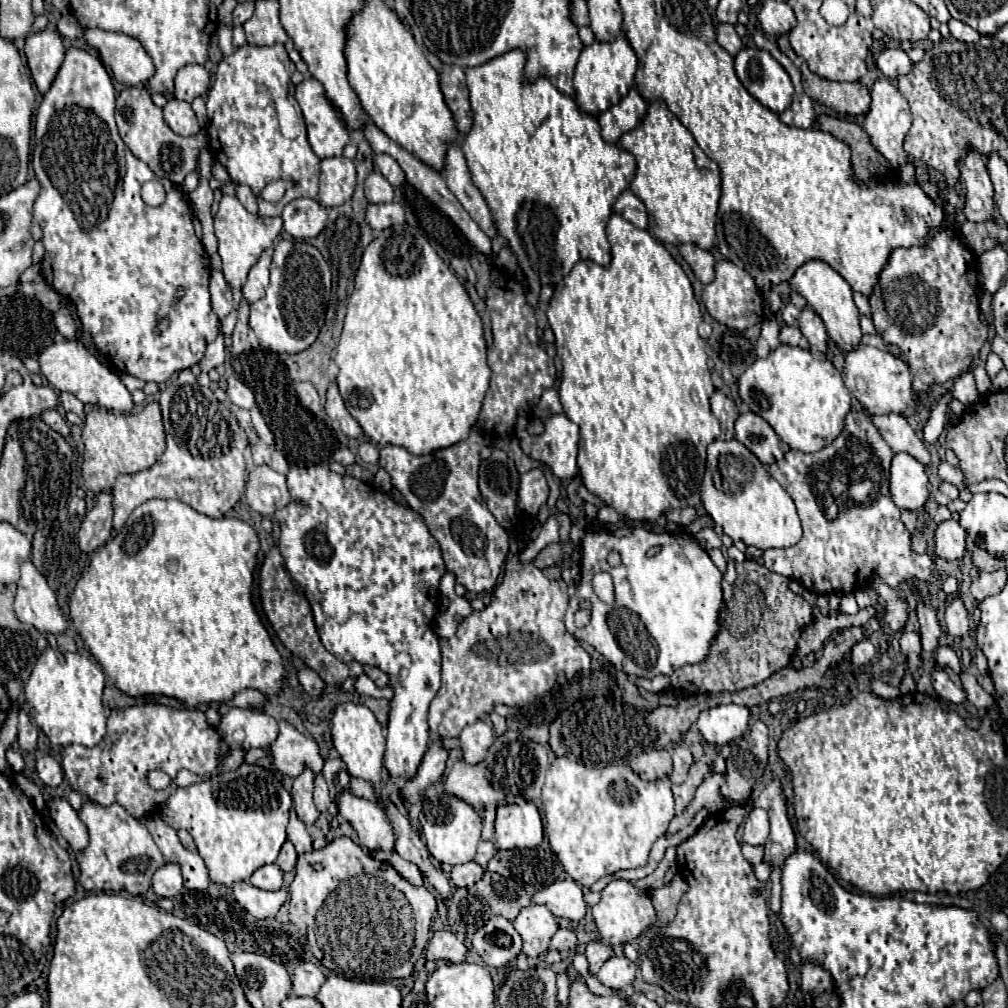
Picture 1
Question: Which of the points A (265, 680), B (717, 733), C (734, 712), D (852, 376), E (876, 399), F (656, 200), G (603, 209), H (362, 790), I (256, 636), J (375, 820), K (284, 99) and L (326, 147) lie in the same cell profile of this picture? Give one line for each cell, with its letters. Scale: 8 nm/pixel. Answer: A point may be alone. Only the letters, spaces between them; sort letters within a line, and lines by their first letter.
A I
B C
D E
F
G
H
J
K
L

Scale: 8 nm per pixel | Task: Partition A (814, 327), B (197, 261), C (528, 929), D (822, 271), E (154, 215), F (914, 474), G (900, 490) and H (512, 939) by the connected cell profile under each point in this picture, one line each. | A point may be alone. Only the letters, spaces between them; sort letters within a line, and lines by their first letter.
A
B E
C
D
F G
H

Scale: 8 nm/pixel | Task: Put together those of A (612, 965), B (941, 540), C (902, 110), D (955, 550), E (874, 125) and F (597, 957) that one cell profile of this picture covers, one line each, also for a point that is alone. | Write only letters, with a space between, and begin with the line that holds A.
A
B D
C E
F

